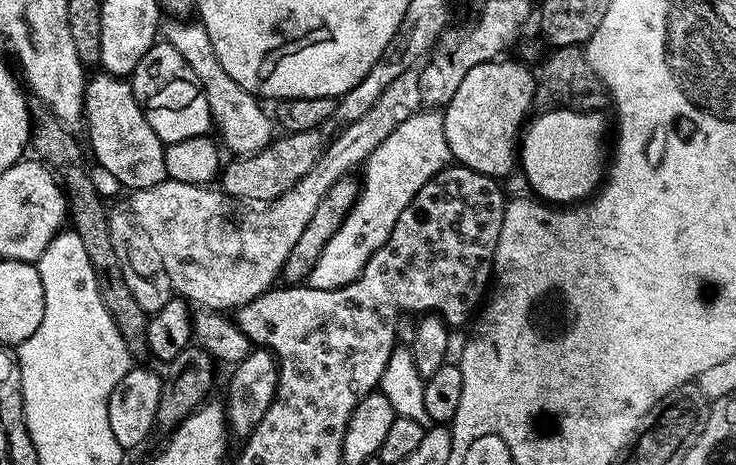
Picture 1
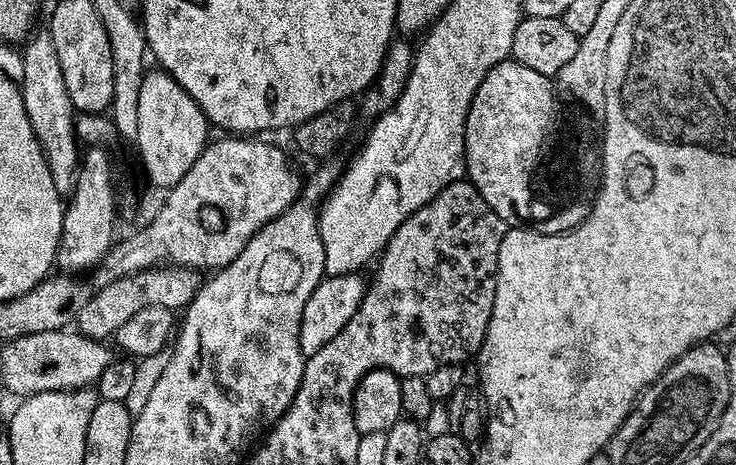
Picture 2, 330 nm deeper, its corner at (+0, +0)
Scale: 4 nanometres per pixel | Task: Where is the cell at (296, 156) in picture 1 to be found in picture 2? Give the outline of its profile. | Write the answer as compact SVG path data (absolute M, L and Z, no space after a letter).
M161 266L158 268L146 268L141 272L126 274L110 286L102 286L82 306L82 310L76 315L75 327L81 336L88 336L91 340L107 341L115 337L116 331L125 322L134 318L138 310L146 310L150 306L162 306L173 310L183 310L188 303L198 294L202 283L202 276L197 269L181 268L179 266Z

